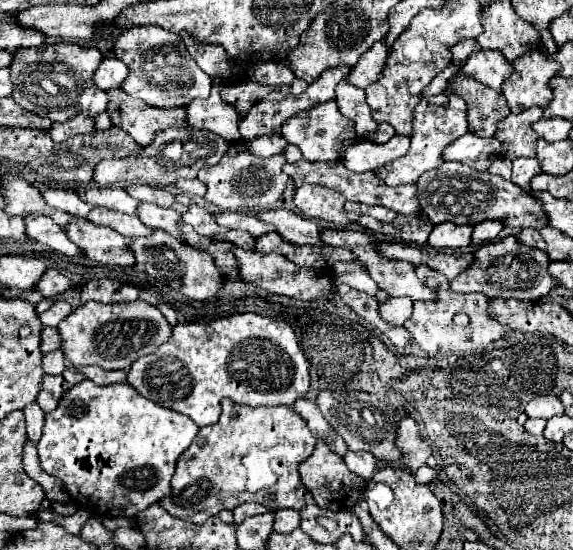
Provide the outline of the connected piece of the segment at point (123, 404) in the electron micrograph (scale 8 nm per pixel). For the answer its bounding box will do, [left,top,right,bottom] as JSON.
[37,379,199,517]

